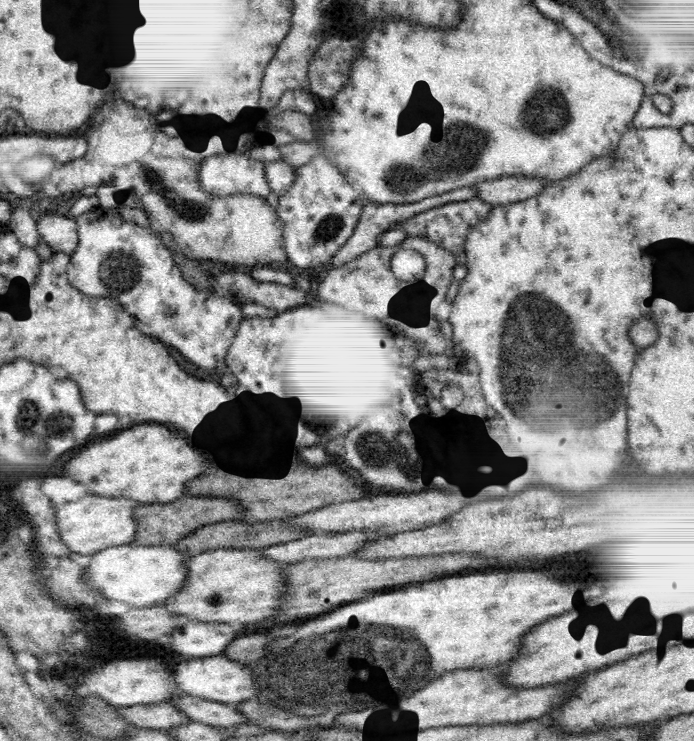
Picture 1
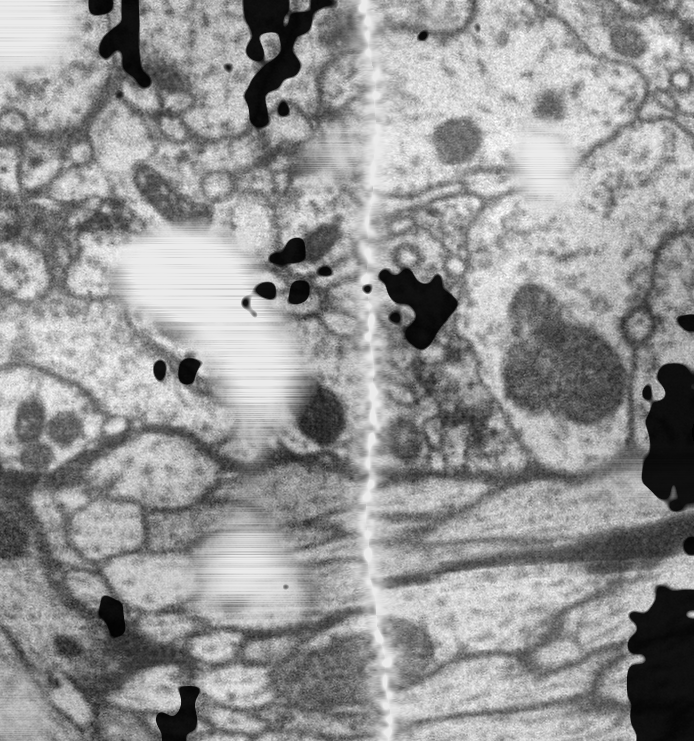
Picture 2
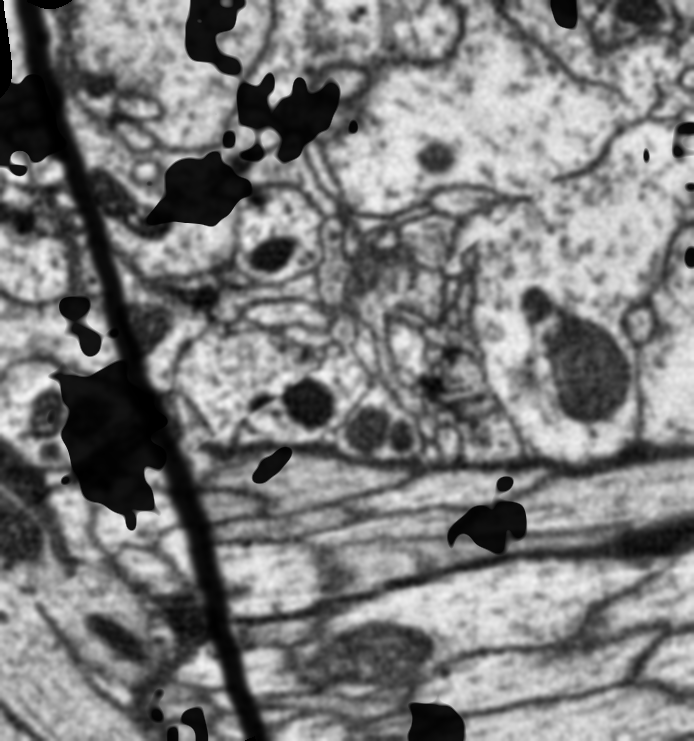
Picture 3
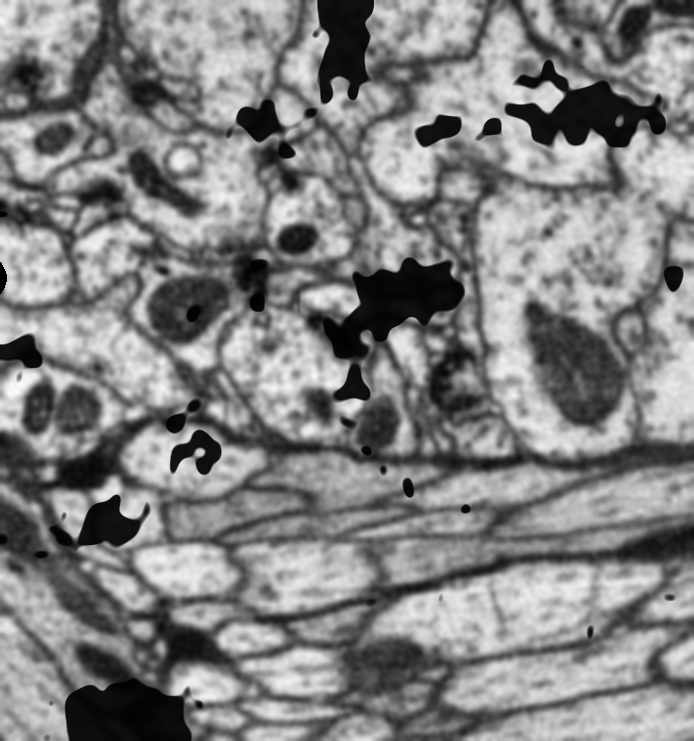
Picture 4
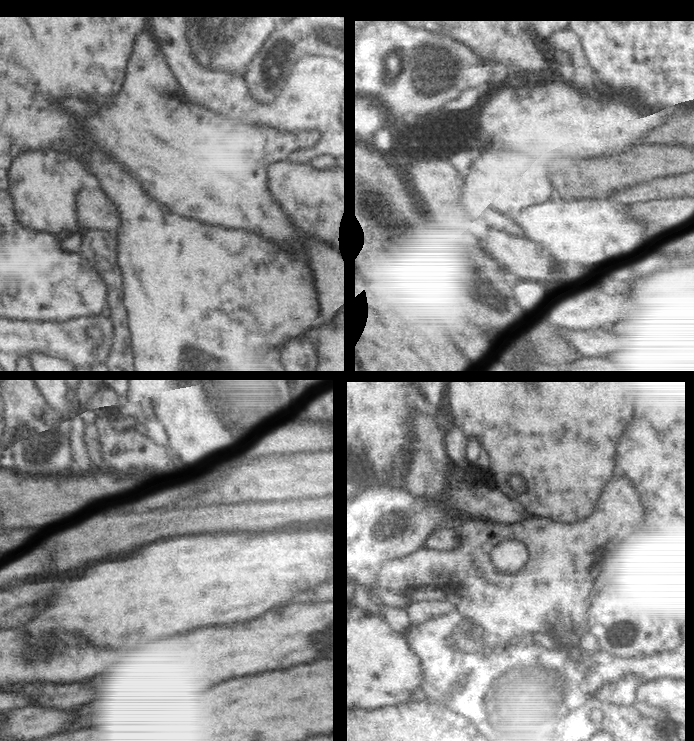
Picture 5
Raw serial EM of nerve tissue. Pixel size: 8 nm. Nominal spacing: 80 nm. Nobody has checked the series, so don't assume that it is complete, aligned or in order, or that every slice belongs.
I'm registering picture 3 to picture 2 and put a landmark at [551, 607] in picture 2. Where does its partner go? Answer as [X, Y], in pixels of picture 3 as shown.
[557, 605]

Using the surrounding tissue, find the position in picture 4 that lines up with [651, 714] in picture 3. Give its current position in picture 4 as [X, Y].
[642, 723]

